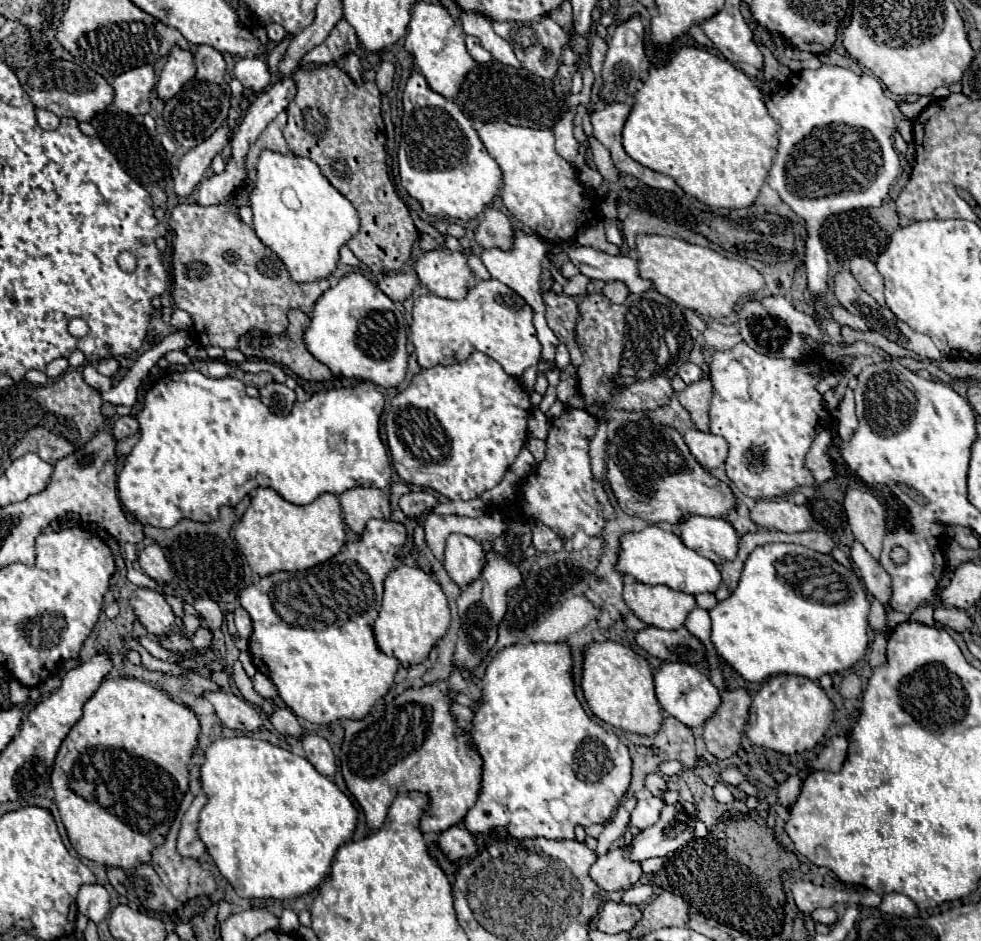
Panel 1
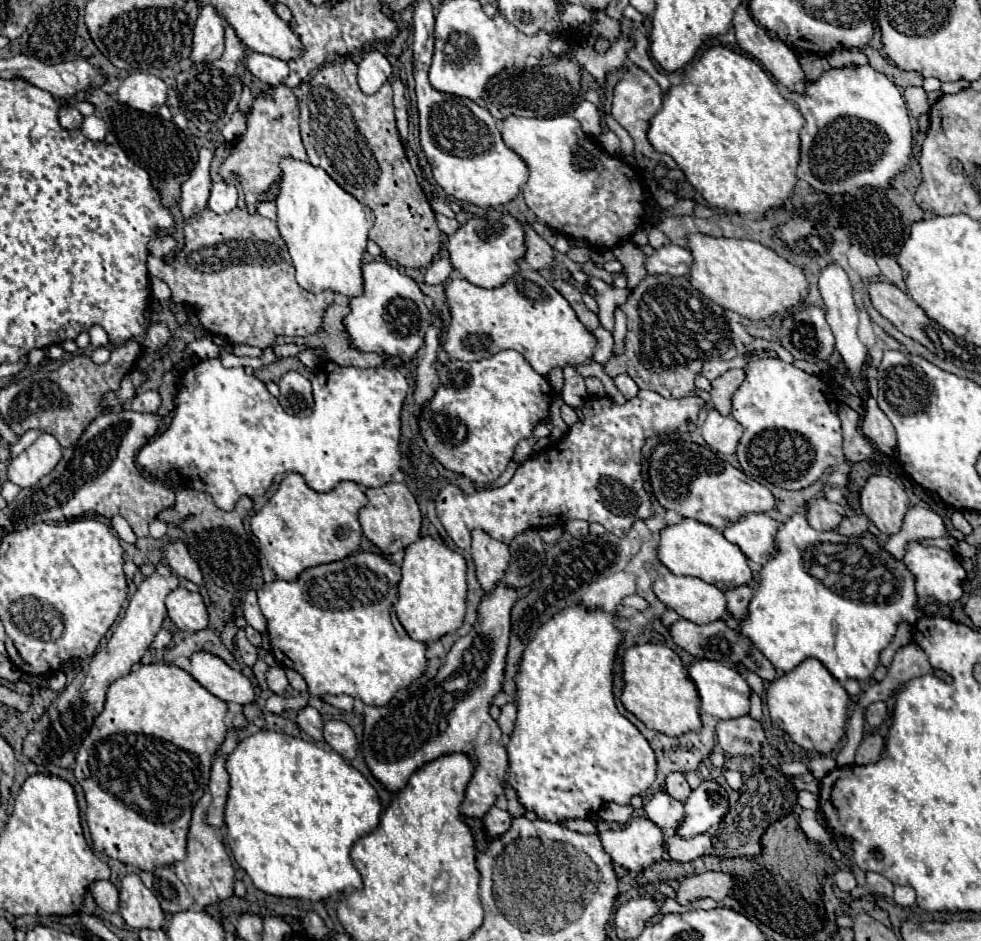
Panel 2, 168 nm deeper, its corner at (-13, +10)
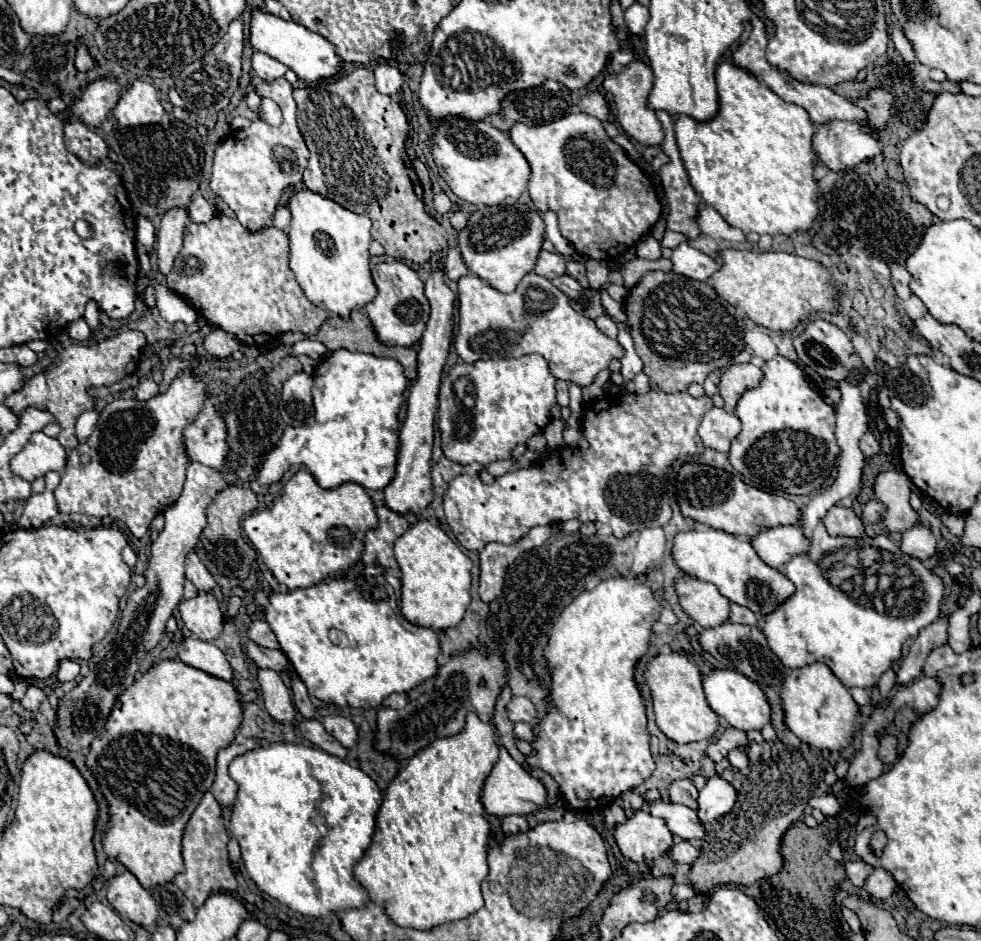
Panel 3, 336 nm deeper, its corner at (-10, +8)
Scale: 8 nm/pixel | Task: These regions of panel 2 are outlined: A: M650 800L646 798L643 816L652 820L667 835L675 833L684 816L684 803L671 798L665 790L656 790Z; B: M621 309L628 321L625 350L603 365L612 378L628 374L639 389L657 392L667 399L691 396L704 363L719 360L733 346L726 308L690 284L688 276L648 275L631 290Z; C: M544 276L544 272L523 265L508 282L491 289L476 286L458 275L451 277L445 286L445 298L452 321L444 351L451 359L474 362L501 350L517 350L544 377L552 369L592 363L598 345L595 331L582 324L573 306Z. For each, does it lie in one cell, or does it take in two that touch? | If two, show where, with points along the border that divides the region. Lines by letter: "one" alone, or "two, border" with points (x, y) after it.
A: one
B: one
C: one

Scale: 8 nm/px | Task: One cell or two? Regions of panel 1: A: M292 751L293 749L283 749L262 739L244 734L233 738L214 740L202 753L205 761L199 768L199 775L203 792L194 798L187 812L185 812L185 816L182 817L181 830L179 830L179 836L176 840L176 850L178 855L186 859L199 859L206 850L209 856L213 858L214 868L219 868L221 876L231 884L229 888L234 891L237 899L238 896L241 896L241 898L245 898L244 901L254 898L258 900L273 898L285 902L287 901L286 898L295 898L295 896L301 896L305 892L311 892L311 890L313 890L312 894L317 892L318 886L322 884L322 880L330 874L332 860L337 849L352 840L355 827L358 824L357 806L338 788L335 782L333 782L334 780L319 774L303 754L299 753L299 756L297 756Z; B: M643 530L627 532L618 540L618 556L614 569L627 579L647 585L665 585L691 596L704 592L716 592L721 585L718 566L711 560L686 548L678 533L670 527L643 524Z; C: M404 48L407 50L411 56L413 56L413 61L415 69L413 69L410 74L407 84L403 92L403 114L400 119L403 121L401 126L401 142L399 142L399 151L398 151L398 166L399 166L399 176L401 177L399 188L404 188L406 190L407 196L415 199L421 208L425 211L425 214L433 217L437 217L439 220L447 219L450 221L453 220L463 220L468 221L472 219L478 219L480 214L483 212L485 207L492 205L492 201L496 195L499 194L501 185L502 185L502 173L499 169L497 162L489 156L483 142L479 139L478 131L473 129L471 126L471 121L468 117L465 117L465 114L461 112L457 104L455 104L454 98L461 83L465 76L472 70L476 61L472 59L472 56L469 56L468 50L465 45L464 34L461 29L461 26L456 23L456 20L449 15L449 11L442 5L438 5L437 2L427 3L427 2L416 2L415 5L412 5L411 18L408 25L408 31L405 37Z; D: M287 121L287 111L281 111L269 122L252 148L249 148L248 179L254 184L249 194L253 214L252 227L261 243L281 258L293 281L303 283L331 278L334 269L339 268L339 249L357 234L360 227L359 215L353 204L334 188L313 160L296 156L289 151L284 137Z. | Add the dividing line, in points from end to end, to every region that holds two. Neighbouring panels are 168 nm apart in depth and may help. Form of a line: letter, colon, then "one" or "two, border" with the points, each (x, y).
A: two, border (203, 792), (205, 802), (198, 814), (196, 832), (206, 849)
B: one
C: two, border (415, 67), (435, 91), (453, 99)
D: two, border (288, 151), (264, 149), (257, 157), (255, 178), (252, 182)

